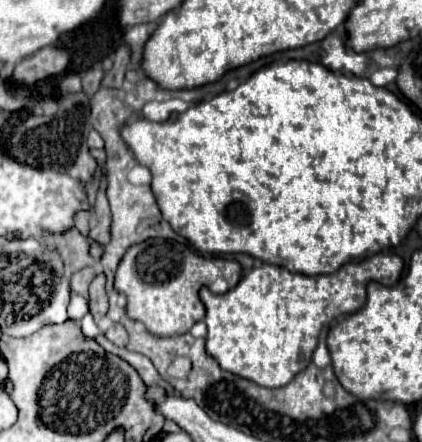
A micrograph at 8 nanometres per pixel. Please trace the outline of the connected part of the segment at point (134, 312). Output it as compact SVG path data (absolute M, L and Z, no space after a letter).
M150 238L146 244L134 244L122 258L118 270L116 270L116 280L114 286L118 292L126 294L128 304L128 316L132 320L140 320L146 324L146 328L156 334L156 336L176 336L176 334L186 334L198 320L204 318L204 304L198 298L198 290L202 286L208 286L214 290L214 294L224 294L230 290L230 286L238 284L238 262L236 260L226 260L226 258L204 258L192 252L188 246L172 242L172 240L156 240Z

